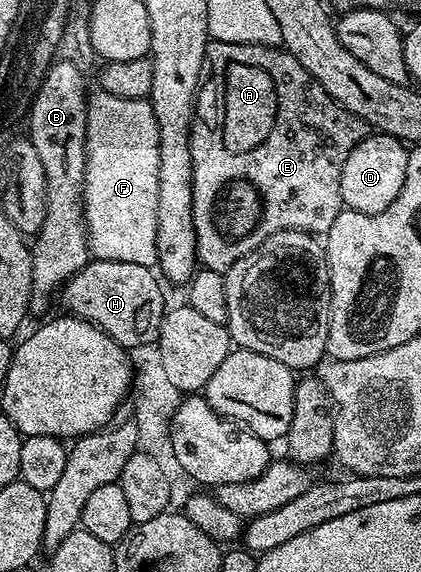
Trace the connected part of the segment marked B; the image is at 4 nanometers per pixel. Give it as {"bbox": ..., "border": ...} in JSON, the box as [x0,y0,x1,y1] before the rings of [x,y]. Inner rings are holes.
{"bbox":[26,62,90,316],"border":[[[53,62],[48,74],[41,81],[31,110],[26,115],[28,121],[27,138],[38,149],[38,161],[42,161],[42,173],[46,175],[46,221],[34,237],[30,250],[32,253],[32,296],[30,311],[33,316],[40,315],[48,307],[48,298],[67,284],[74,273],[90,262],[88,233],[84,217],[84,170],[86,169],[86,129],[88,128],[88,99],[84,95],[84,75],[72,63]]]}

